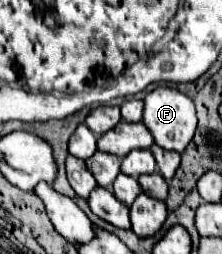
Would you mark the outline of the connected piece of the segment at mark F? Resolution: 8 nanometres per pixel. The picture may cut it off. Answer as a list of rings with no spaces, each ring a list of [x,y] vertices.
[[[157,86],[153,92],[145,96],[145,110],[143,110],[143,124],[151,130],[155,142],[161,148],[183,152],[183,148],[191,142],[195,128],[197,128],[197,116],[195,116],[195,104],[193,100],[169,86]]]

